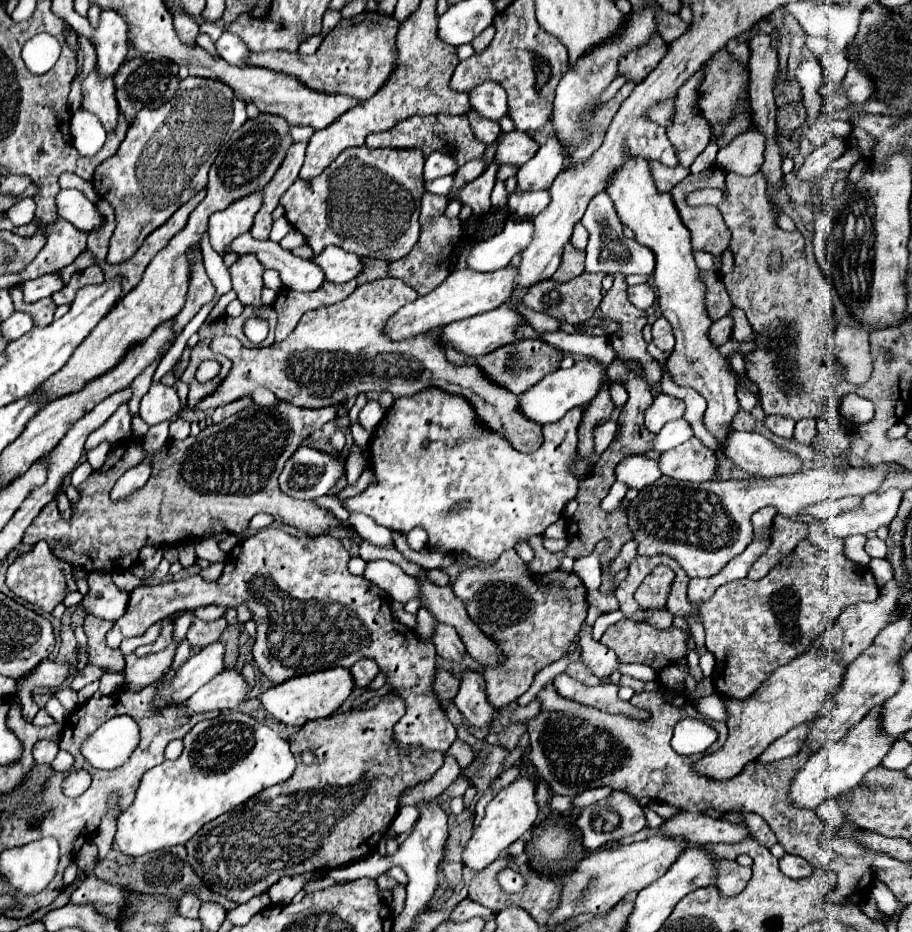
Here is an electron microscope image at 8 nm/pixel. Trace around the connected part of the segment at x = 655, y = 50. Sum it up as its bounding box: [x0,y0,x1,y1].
[618,32,668,84]

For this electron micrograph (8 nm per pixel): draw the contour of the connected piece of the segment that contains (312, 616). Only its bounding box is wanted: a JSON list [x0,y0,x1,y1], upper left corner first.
[106,528,456,752]

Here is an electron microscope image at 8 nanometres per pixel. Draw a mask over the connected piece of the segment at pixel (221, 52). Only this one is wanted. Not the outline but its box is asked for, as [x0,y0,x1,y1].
[214,30,248,66]

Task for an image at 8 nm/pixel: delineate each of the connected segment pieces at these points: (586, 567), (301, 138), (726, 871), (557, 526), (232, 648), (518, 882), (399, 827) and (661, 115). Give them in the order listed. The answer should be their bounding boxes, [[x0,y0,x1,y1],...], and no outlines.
[[574,540,608,590],[290,126,314,142],[716,860,752,896],[544,518,566,538],[218,624,240,670],[498,870,524,892],[392,806,418,834],[648,98,674,127]]

